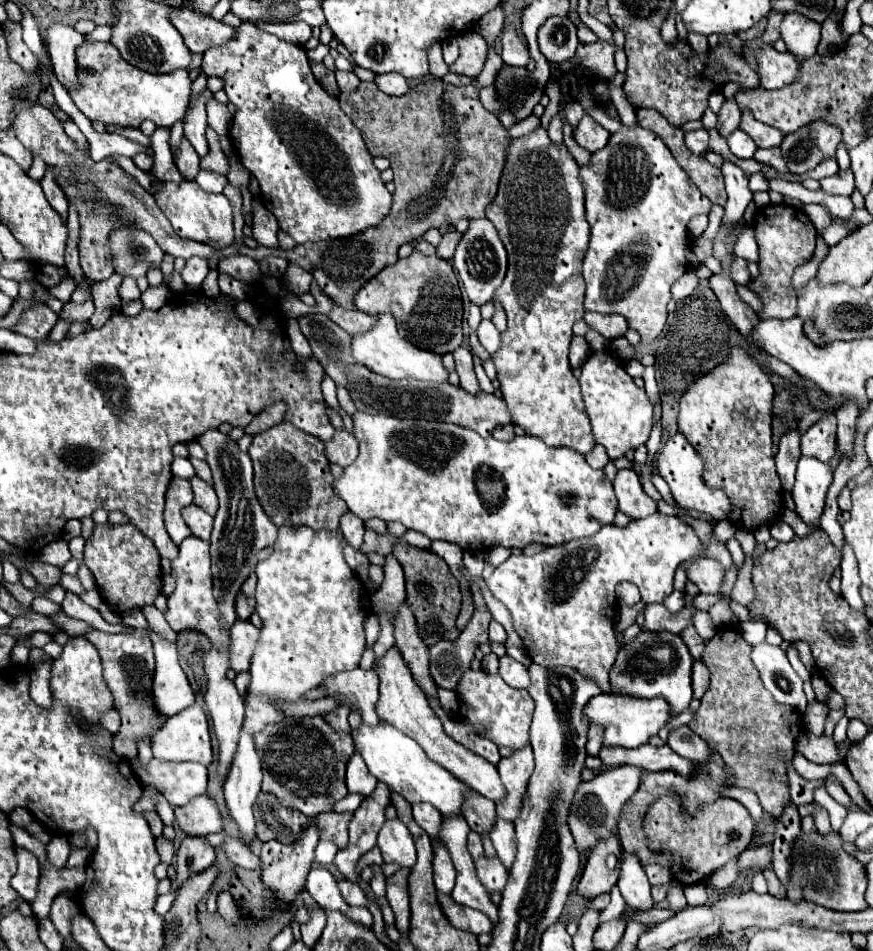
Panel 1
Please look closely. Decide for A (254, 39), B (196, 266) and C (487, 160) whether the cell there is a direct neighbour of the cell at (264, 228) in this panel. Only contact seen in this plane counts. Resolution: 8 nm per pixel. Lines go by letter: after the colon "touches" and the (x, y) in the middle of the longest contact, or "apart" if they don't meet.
A: touches (270, 211)
B: apart
C: touches (266, 245)

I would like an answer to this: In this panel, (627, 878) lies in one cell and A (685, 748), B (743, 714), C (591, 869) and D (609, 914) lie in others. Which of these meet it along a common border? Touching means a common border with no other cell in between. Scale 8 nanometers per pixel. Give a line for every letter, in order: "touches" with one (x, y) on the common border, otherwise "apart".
A: apart
B: touches (640, 865)
C: touches (617, 875)
D: touches (621, 895)

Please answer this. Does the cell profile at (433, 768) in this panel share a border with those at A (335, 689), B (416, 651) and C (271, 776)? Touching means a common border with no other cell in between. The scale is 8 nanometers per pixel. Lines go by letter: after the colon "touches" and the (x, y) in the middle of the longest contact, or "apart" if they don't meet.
A: touches (370, 726)
B: apart
C: touches (353, 740)

